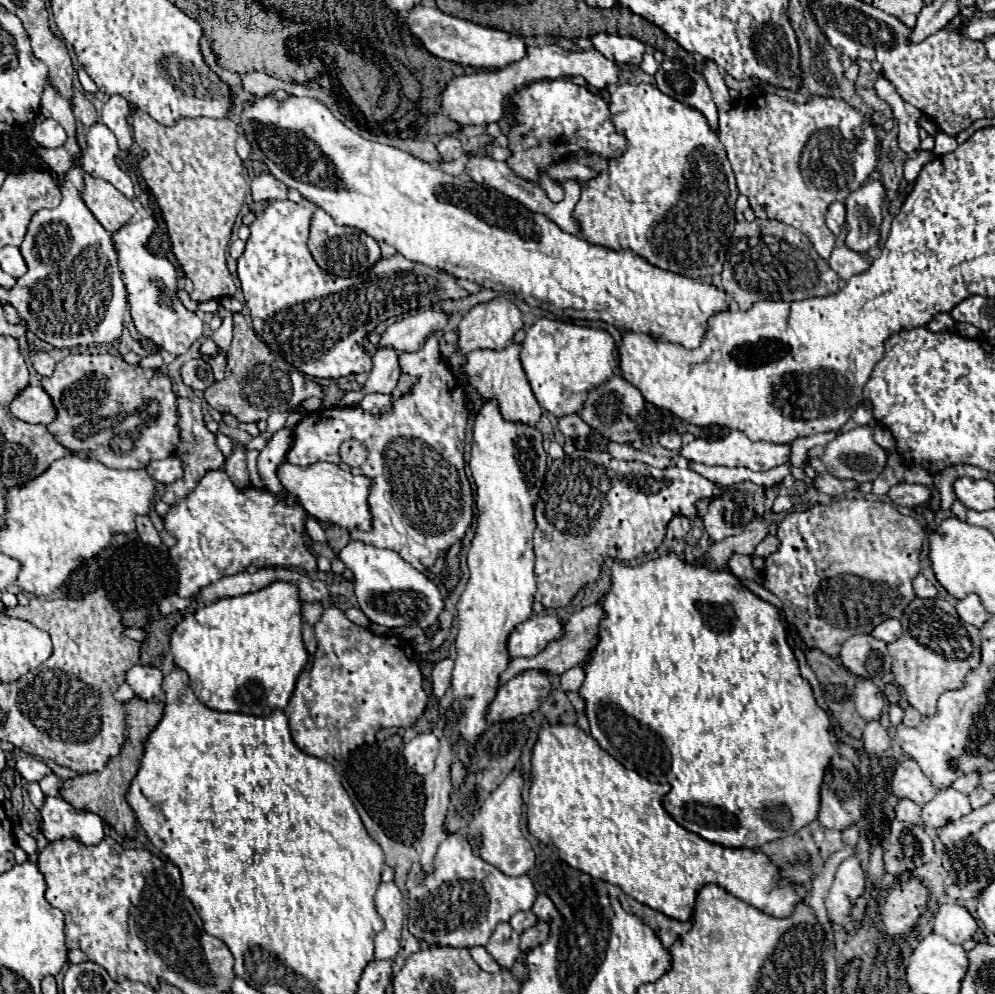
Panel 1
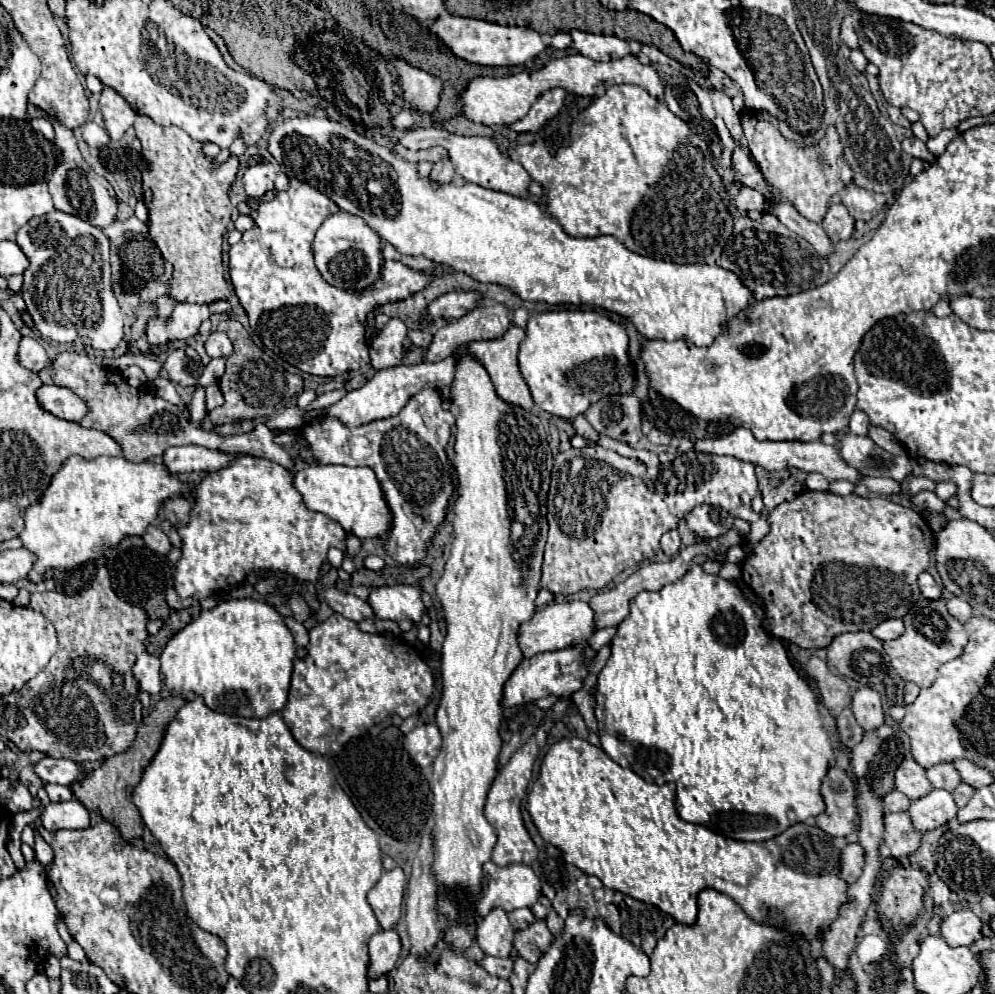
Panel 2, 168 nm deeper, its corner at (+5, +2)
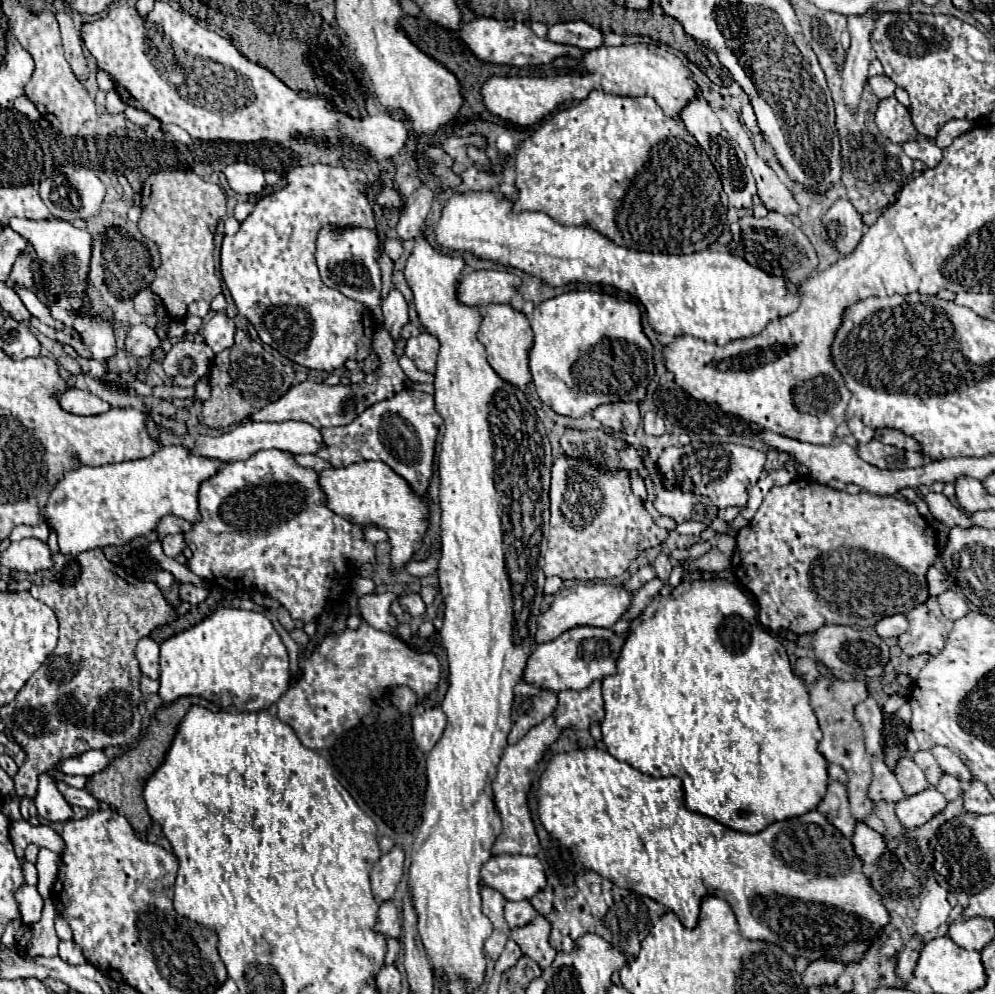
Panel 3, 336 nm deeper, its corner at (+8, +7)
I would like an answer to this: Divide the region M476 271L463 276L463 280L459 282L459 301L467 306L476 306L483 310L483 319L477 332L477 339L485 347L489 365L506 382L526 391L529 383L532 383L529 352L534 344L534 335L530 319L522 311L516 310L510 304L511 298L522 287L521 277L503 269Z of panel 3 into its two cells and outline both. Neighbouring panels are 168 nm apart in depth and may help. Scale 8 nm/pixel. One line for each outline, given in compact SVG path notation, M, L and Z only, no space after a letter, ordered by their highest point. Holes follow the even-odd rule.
M476 270L458 285L459 301L467 306L484 309L487 304L510 303L514 294L522 287L521 277L513 272L501 270Z
M510 303L487 304L483 309L481 327L477 332L477 339L483 344L486 358L493 370L497 371L506 382L526 391L532 383L529 368L529 352L534 344L533 330L530 319L522 311L516 310Z

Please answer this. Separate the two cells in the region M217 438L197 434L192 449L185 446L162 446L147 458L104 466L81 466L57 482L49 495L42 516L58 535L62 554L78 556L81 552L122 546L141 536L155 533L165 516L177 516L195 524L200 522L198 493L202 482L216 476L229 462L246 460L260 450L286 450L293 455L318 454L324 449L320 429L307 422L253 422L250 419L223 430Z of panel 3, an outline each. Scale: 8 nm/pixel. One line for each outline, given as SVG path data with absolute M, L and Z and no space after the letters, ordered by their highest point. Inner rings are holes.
M247 419L247 421L217 434L221 434L221 436L211 438L211 436L200 436L200 434L197 434L195 444L192 446L194 454L207 456L207 458L217 458L229 463L246 460L246 458L249 458L255 452L273 448L292 452L293 455L317 455L320 453L320 450L324 449L323 435L320 429L310 426L307 422L300 421L253 422Z
M162 446L158 452L147 458L124 461L104 466L81 466L71 470L57 482L49 495L42 516L45 523L58 535L58 545L62 554L78 556L81 552L104 549L106 546L122 546L141 536L155 533L157 525L165 516L177 516L195 524L200 522L201 513L198 507L198 493L202 482L216 476L226 464L217 458L207 458L194 454L185 446Z

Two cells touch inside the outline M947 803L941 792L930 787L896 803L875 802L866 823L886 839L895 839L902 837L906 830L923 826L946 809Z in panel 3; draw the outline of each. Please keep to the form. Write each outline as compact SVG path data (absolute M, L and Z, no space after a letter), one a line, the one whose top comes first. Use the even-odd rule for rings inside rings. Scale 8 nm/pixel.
M927 788L913 796L903 797L895 803L895 814L906 830L923 826L929 819L946 809L948 801L945 796L935 790Z
M875 802L866 823L886 839L902 837L906 832L906 828L902 826L895 814L893 802Z

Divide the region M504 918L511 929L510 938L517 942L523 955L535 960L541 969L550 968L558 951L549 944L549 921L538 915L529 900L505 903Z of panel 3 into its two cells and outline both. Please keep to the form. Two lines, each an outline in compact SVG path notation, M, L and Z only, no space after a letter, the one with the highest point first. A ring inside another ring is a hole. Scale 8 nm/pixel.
M529 900L508 901L505 903L504 918L511 930L529 924L537 915L537 910L533 908Z
M537 915L532 922L511 930L510 938L517 942L523 955L539 964L541 969L550 968L556 958L555 951L549 944L552 926L543 915Z

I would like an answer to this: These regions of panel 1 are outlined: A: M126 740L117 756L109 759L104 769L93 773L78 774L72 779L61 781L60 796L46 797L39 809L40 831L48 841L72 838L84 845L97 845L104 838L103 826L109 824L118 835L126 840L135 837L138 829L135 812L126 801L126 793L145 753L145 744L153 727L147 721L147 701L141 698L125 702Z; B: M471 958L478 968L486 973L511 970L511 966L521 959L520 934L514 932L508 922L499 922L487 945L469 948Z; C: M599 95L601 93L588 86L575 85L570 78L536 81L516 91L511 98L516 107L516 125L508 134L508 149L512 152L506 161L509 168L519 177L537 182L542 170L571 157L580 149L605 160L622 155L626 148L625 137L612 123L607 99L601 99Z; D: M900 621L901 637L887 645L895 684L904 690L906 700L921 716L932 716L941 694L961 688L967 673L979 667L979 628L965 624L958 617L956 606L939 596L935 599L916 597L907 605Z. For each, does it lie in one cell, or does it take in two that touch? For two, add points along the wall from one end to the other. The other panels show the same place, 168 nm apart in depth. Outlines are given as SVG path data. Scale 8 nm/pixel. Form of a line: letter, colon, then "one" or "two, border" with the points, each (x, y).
A: two, border (59, 796), (77, 808), (94, 812), (104, 823)
B: two, border (484, 946), (487, 952), (504, 969)
C: one
D: one

